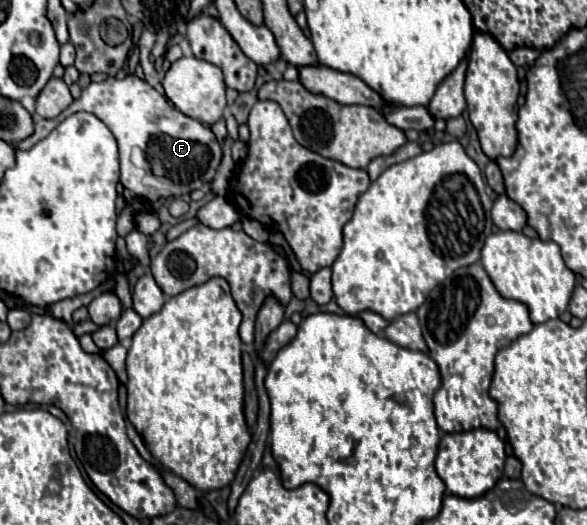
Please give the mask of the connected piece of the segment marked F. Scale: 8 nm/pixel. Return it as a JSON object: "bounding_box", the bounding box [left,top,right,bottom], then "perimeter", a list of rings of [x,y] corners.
{"bounding_box":[17,75,221,199],"perimeter":[[[127,75],[125,79],[107,77],[103,83],[91,83],[59,117],[35,119],[33,135],[22,140],[17,148],[23,151],[30,149],[45,139],[63,119],[77,111],[89,111],[97,115],[115,135],[121,159],[121,185],[129,189],[135,199],[143,199],[142,179],[148,173],[171,179],[173,185],[167,185],[167,189],[173,197],[181,197],[183,193],[203,189],[207,183],[211,183],[215,169],[219,167],[221,147],[213,131],[177,111],[165,97],[161,97],[149,83],[143,83],[137,75]]]}

